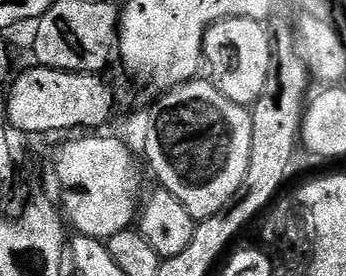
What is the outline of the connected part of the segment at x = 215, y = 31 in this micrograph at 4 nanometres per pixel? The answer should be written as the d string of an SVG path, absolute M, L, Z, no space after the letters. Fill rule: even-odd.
M233 17L212 23L204 33L203 57L210 82L229 101L250 108L261 97L265 80L268 79L270 59L272 57L271 33L262 22Z

